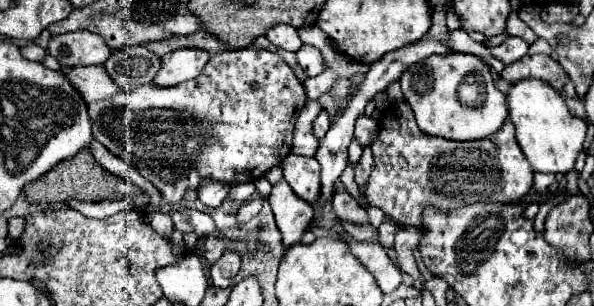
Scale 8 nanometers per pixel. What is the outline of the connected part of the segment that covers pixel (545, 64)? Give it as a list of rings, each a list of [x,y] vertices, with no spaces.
[[[524,55],[522,59],[506,65],[502,71],[502,77],[512,83],[534,77],[550,83],[552,87],[556,87],[556,91],[562,91],[568,75],[560,67],[560,63],[554,61],[550,55]]]

